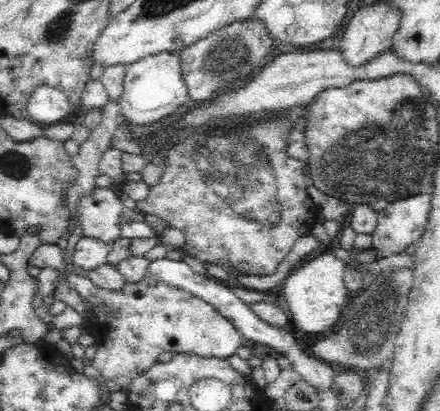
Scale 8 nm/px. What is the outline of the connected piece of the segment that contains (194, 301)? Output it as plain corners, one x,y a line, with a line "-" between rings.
148,272
139,282
124,280
121,290
105,290
92,283
90,278
68,273
66,280
70,288
89,304
91,317
89,331
96,339
96,354
91,370
99,372
107,391
126,392
129,383
140,374
147,372
163,352
191,353
203,358
227,359
241,346
241,334
220,312
217,312
202,298
181,288
163,282
158,276

